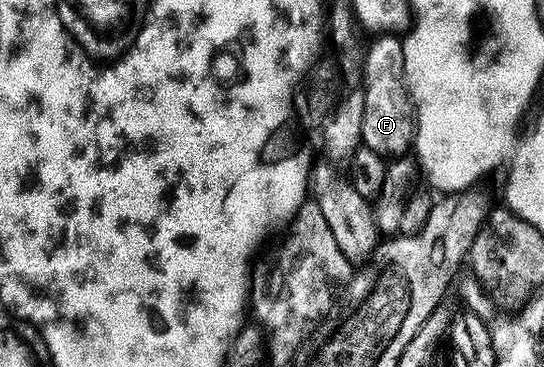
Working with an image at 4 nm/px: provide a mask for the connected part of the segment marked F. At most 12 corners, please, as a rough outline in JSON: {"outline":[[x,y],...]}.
{"outline":[[380,35],[362,62],[362,143],[385,159],[413,148],[403,45]]}

